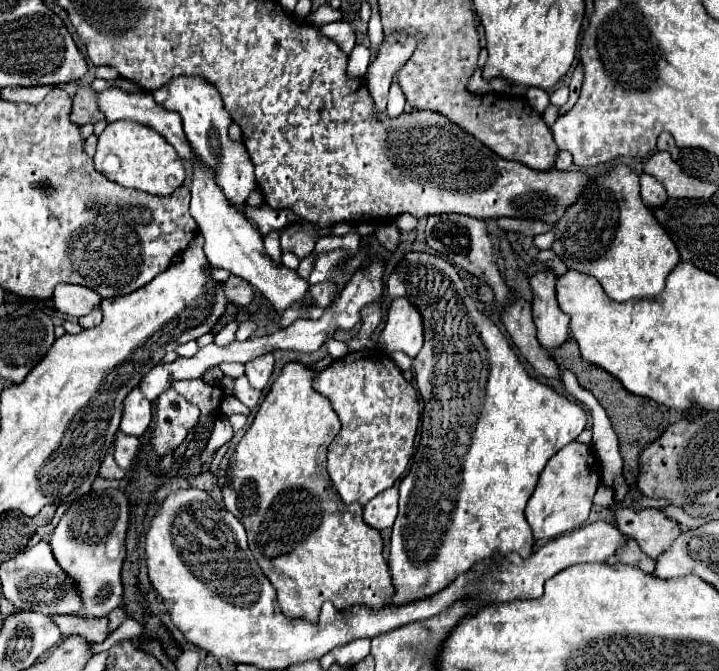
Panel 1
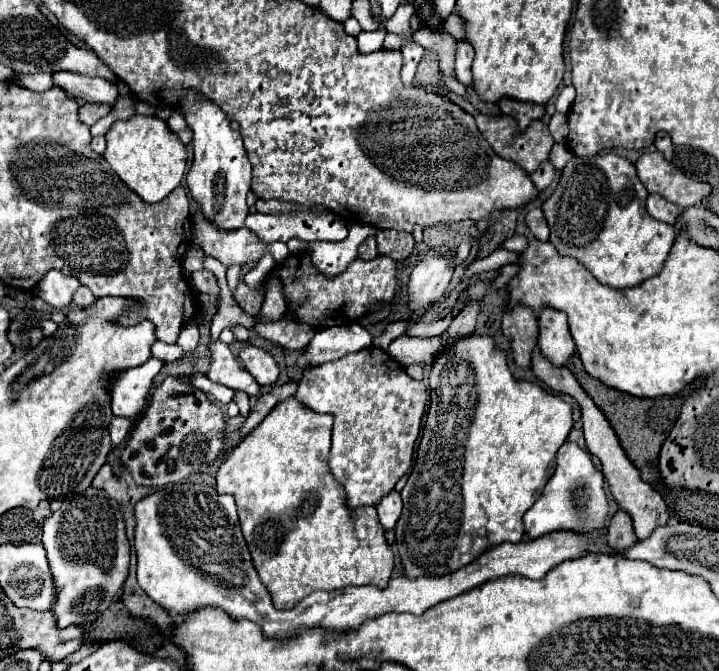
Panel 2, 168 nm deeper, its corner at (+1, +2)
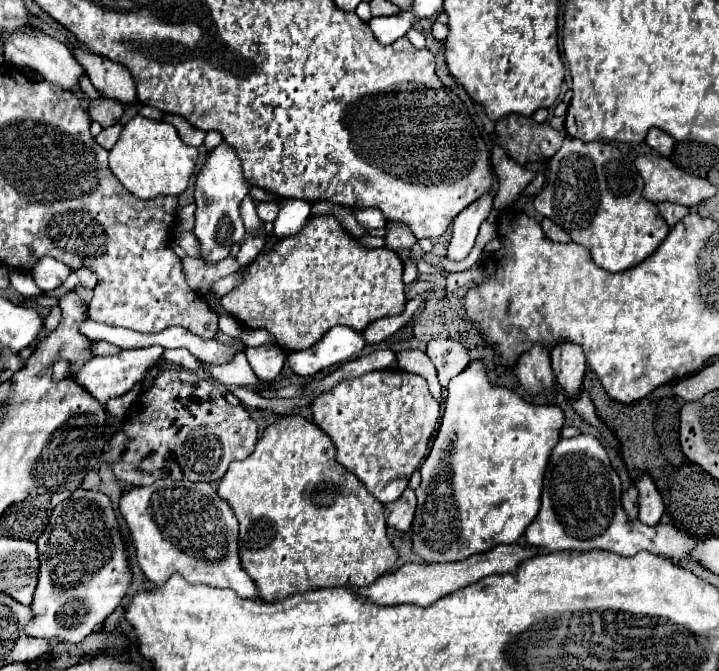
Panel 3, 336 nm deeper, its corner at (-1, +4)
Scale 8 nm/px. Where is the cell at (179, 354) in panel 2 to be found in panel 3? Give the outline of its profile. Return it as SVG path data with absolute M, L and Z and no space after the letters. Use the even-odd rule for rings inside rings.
M97 341L93 342L92 344L92 352L94 353L94 355L114 355L120 352L120 350L122 349L118 348L118 346L110 344L106 341Z

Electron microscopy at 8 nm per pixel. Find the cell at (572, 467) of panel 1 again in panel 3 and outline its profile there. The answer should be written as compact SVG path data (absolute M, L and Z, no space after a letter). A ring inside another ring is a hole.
M578 434L574 438L562 438L556 444L556 450L552 450L546 476L544 476L544 490L542 490L542 506L534 522L526 528L526 544L546 548L550 552L556 550L574 550L574 552L588 552L588 550L608 550L616 552L620 556L634 556L636 552L652 552L664 558L688 558L688 552L696 546L696 538L686 536L680 528L656 524L656 526L644 526L640 520L628 520L624 514L622 502L620 502L620 478L616 470L610 464L608 452L604 444L592 436L592 434Z

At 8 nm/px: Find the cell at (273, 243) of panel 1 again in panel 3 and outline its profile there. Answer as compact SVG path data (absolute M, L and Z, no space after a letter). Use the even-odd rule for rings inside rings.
M276 344L246 348L246 356L248 356L248 362L250 362L254 374L262 382L272 382L280 374L280 370L286 362L286 354Z

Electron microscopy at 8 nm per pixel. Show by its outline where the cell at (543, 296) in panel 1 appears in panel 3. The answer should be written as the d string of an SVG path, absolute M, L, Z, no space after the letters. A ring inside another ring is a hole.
M558 344L550 350L552 370L558 386L570 396L578 398L586 374L586 356L578 344Z

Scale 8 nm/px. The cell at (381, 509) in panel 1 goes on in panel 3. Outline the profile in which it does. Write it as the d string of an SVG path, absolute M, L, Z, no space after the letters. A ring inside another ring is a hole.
M408 488L398 500L388 504L388 510L388 524L400 532L408 532L412 528L412 516L416 512L416 492Z

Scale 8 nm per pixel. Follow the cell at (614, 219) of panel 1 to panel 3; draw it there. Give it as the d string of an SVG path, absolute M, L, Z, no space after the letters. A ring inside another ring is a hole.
M564 138L562 148L550 158L548 184L536 196L534 206L542 216L554 220L560 228L564 228L576 244L586 246L600 268L608 272L624 272L646 260L670 232L656 204L642 198L642 188L644 182L638 176L634 162L624 156L616 146L602 140L582 142L576 138Z

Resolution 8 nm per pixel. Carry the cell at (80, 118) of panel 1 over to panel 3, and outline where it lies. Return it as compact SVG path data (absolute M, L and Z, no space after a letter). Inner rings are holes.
M96 98L88 106L88 114L90 114L90 118L94 122L98 122L104 128L108 128L108 126L114 126L120 120L120 116L124 114L124 108L122 108L122 104L114 102L114 100Z

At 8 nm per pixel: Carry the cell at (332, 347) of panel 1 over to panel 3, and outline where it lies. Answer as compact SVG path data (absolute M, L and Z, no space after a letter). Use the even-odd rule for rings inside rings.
M360 208L358 222L364 228L384 228L388 224L388 220L384 220L384 214L380 214L376 208Z

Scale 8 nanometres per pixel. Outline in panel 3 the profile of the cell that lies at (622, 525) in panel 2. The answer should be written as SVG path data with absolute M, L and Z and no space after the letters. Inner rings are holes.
M630 486L624 494L622 494L622 506L628 514L628 518L638 518L638 492L634 486Z

